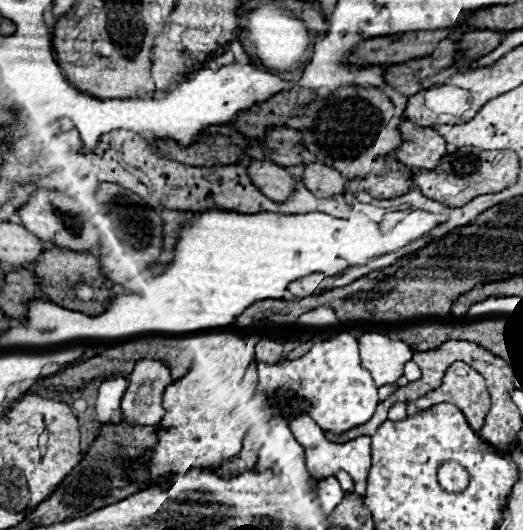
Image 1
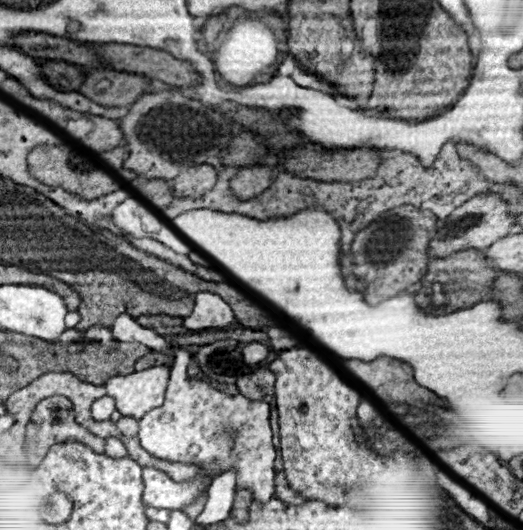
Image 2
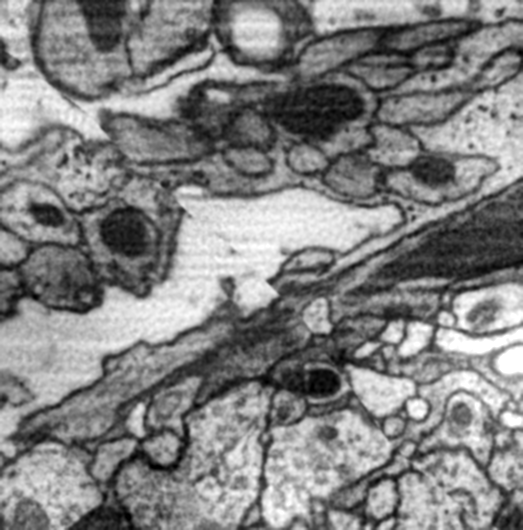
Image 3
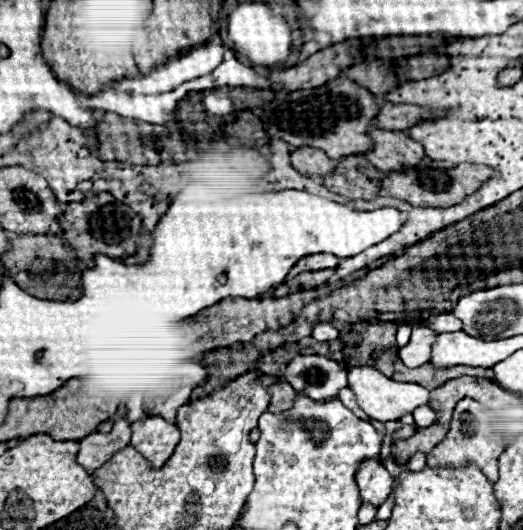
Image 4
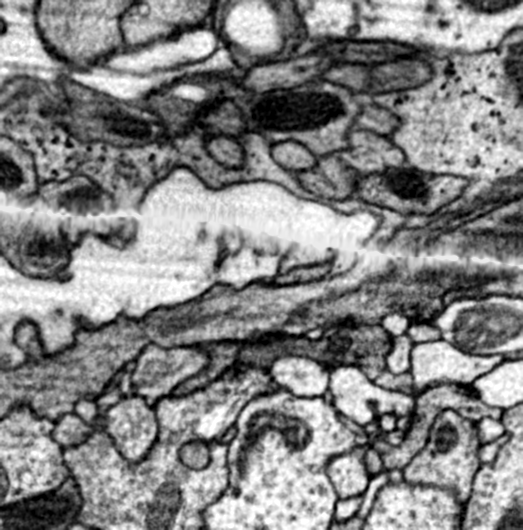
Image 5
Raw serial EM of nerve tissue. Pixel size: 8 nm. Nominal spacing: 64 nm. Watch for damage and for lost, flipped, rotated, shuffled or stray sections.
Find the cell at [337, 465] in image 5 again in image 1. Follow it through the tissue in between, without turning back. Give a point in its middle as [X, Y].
[325, 459]

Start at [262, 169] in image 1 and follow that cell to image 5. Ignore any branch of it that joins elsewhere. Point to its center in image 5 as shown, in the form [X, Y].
[228, 152]

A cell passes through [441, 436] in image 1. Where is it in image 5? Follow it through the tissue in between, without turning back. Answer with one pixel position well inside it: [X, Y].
[406, 522]

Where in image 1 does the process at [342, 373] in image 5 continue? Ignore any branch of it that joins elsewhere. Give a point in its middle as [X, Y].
[385, 358]

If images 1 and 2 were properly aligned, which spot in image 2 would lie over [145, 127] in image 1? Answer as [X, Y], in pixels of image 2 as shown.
[370, 150]

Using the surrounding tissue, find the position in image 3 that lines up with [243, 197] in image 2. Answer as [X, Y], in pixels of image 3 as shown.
[264, 180]

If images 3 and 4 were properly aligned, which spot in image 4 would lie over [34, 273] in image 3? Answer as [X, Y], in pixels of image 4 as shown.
[26, 266]

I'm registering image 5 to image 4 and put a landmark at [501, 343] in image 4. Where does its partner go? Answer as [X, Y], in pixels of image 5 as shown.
[487, 357]

